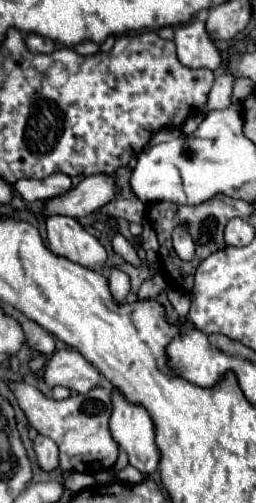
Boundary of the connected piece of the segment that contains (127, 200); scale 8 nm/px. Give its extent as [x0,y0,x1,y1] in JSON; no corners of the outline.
[103,167,145,225]

